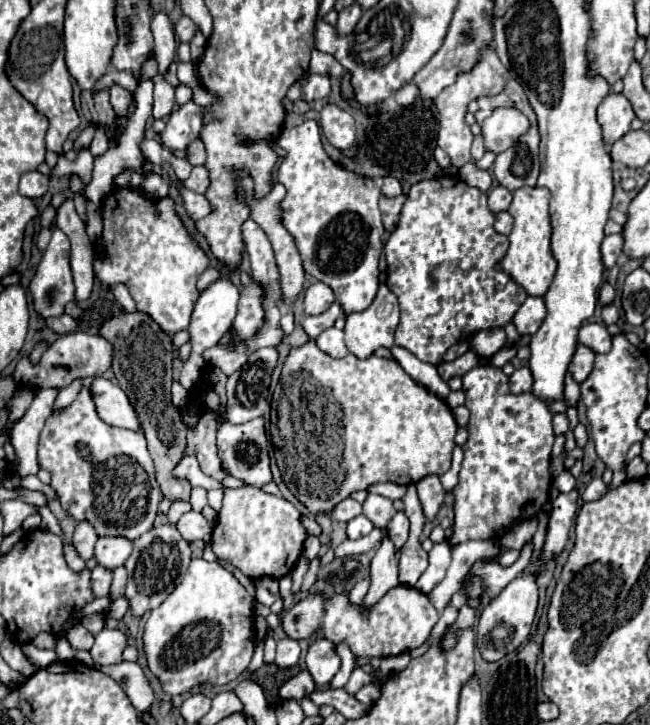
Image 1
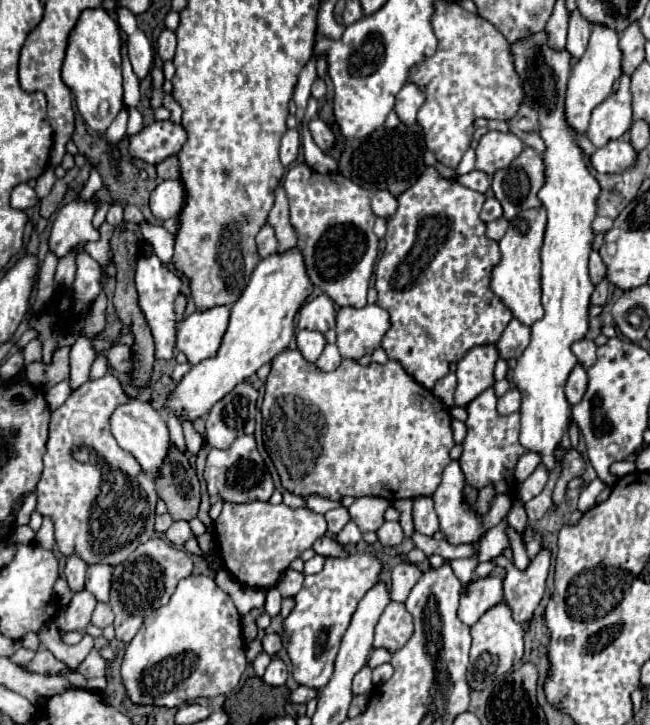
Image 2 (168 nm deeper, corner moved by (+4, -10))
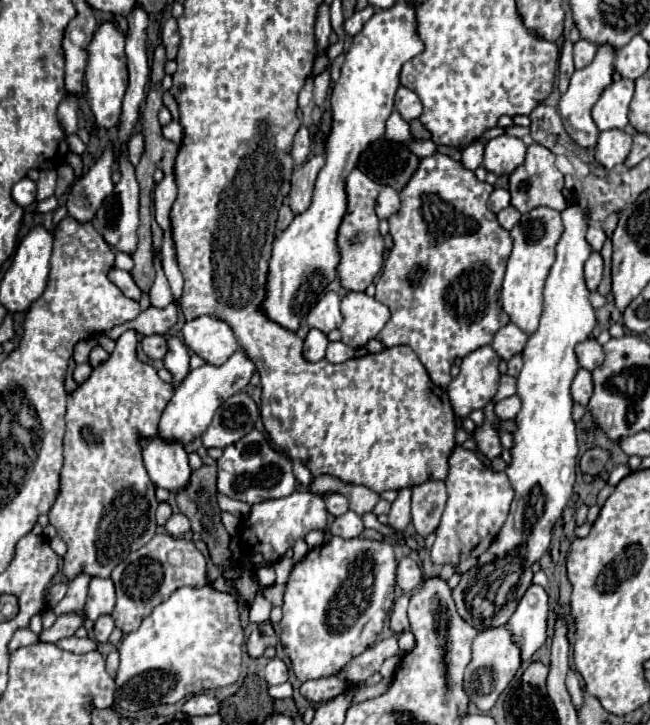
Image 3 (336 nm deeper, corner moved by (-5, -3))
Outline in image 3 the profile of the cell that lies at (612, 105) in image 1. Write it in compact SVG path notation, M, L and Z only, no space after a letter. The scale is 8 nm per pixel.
M632 79L614 81L596 101L592 109L592 119L600 131L624 129L628 125L628 107L634 95Z

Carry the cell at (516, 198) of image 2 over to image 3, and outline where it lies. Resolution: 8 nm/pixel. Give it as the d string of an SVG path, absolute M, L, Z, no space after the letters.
M532 143L526 151L526 161L510 173L508 191L512 195L512 207L516 207L520 213L528 213L530 209L540 205L562 211L566 207L562 187L564 187L564 175L554 167L554 153L544 145Z

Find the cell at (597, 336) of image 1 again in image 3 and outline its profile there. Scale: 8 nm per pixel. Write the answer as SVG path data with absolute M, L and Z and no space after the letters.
M586 339L576 345L576 357L578 357L580 367L592 371L604 361L604 351L596 339Z

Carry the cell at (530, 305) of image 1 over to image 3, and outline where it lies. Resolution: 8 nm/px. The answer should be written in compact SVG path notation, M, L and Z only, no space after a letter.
M508 323L504 325L492 341L492 349L502 357L502 359L512 359L514 355L522 353L524 345L528 341L528 333L522 333L522 329L518 329L518 325Z

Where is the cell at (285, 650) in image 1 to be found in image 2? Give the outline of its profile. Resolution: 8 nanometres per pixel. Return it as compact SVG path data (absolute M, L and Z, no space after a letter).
M273 658L271 664L269 664L267 670L265 670L263 682L269 684L269 686L283 686L285 680L287 680L287 666L285 666L281 660Z

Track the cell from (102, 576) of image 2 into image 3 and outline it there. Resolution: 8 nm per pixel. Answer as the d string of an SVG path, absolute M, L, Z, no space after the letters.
M94 577L90 581L90 591L88 591L88 601L84 605L86 617L96 621L104 613L112 613L116 605L116 593L114 593L114 583L110 577Z

